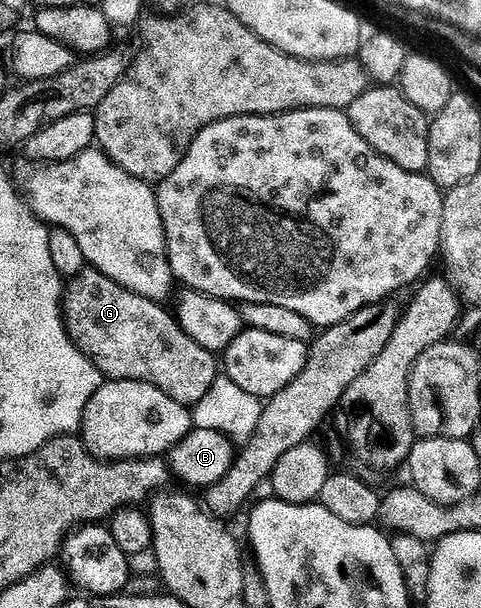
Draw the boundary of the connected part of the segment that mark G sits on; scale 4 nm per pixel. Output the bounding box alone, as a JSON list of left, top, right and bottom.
[62,266,220,406]

